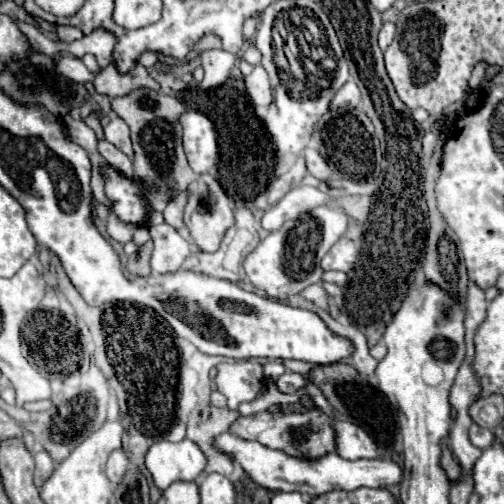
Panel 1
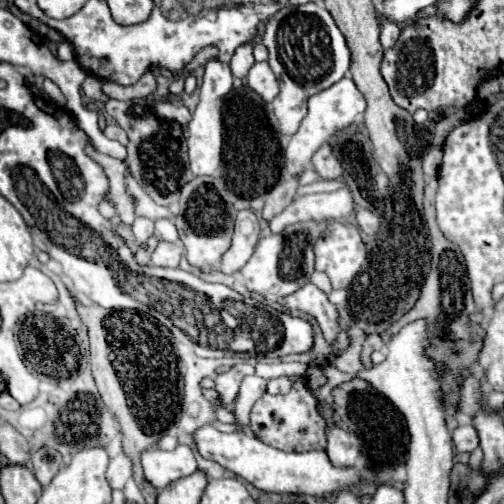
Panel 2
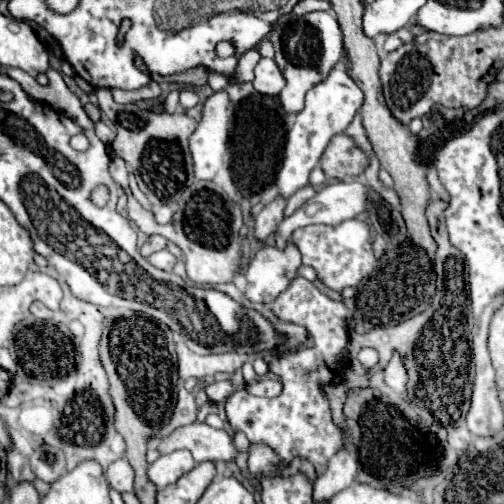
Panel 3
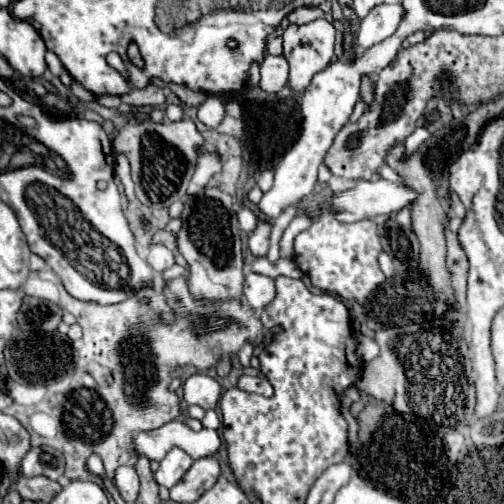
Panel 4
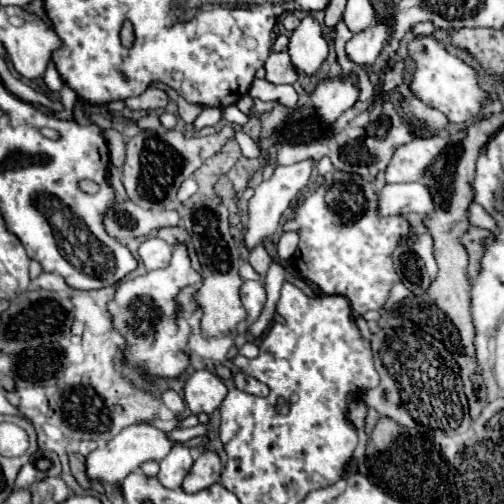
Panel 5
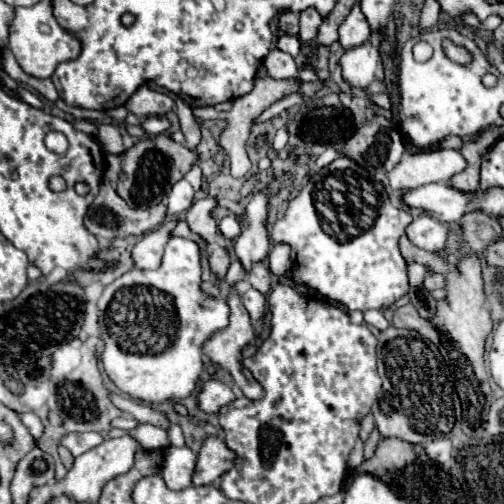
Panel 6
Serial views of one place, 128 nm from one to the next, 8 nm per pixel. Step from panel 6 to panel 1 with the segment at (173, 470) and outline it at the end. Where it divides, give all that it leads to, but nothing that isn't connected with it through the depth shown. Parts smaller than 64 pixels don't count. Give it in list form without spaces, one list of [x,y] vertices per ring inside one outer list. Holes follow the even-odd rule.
[[[160,440],[154,442],[146,454],[146,468],[160,490],[166,490],[176,480],[188,480],[200,485],[207,475],[204,466],[206,456],[192,440],[176,444]]]

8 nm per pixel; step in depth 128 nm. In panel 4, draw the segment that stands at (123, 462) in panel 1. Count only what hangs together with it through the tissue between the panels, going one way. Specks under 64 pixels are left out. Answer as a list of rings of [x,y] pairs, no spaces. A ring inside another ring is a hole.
[[[120,466],[116,470],[116,488],[126,502],[134,502],[138,496],[138,474],[132,466]]]

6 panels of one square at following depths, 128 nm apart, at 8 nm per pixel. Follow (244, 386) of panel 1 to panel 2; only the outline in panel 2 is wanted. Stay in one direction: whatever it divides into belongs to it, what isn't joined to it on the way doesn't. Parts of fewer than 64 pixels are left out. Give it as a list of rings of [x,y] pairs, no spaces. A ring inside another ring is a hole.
[[[240,362],[236,366],[232,366],[228,372],[220,374],[216,378],[216,386],[214,390],[220,394],[222,398],[222,404],[232,404],[236,400],[236,394],[238,394],[238,388],[240,388],[240,382],[244,376],[248,374],[254,374],[254,366],[250,366],[248,362]]]

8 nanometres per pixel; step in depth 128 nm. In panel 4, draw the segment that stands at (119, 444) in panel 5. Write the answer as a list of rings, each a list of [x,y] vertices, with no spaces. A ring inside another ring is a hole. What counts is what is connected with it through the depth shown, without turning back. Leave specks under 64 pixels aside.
[[[168,422],[156,430],[138,432],[132,440],[136,456],[146,456],[148,460],[156,462],[160,462],[174,446],[182,448],[196,460],[212,456],[222,446],[222,440],[216,430],[202,428],[200,432],[194,432],[182,422]]]

